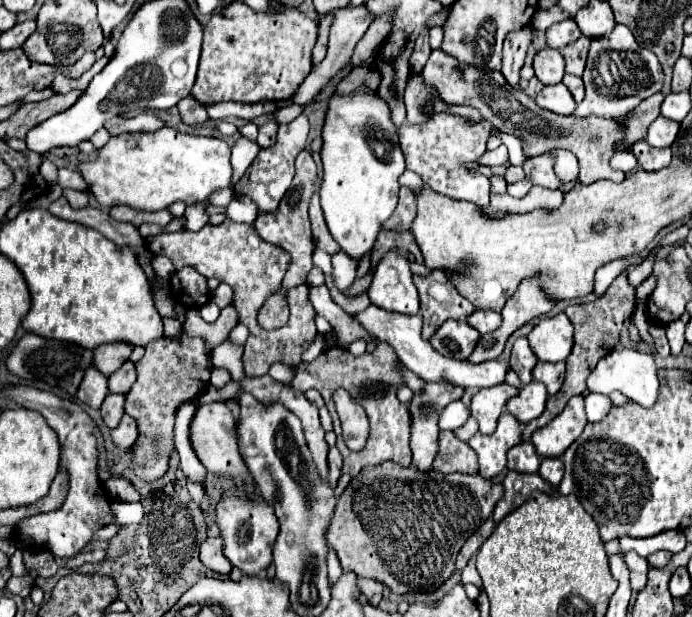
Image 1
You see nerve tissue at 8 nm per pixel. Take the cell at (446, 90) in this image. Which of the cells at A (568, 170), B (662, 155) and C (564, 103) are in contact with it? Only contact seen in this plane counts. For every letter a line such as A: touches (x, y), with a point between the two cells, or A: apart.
A: touches (571, 154)
B: touches (635, 142)
C: touches (550, 110)

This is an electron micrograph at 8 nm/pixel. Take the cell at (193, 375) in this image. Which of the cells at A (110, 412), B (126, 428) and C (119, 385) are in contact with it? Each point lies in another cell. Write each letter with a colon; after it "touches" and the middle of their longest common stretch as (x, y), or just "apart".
A: touches (123, 405)
B: touches (135, 426)
C: touches (134, 380)

